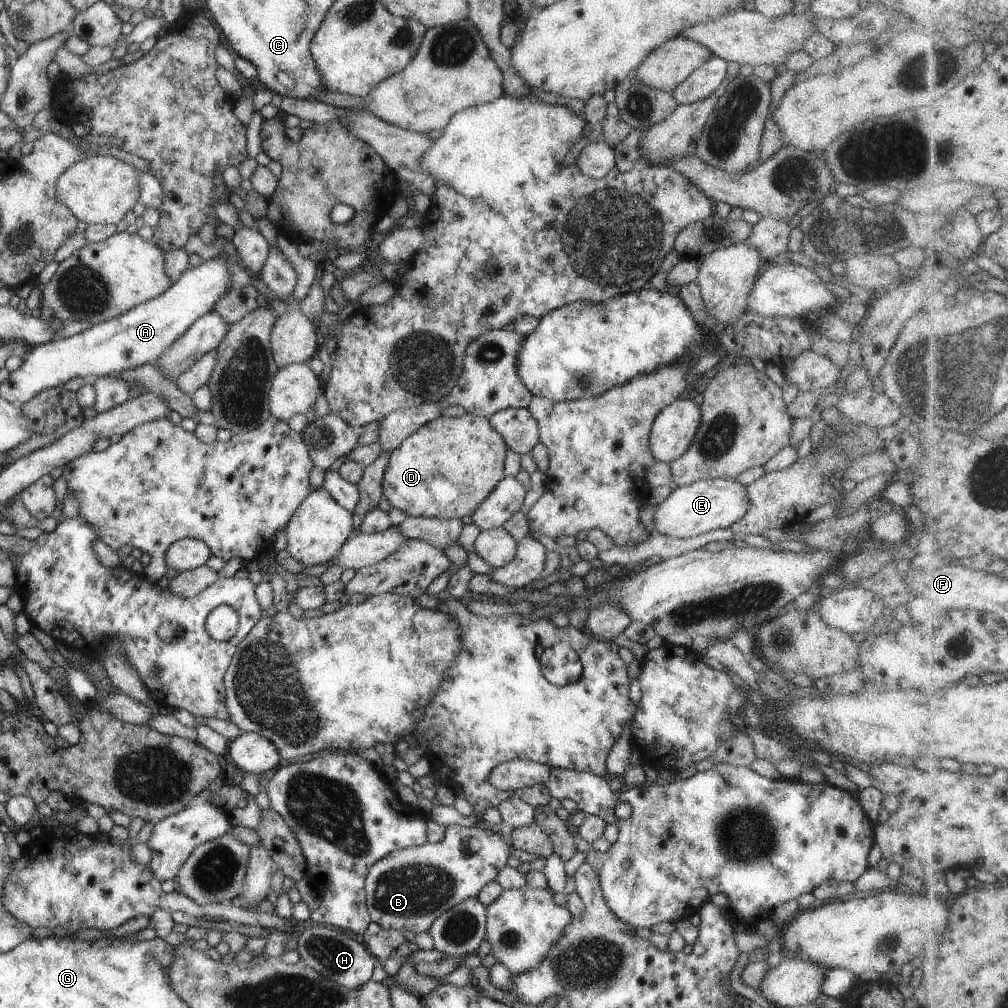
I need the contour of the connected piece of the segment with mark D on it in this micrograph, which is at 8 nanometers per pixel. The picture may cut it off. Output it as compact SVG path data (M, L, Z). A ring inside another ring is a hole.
M506 408L499 409L488 417L473 416L466 412L464 416L460 417L446 417L439 416L426 422L412 432L395 448L395 450L389 451L389 458L387 458L387 464L385 464L385 470L383 472L381 480L381 492L385 499L389 502L391 507L398 508L401 512L404 512L407 516L412 517L435 517L438 519L460 519L463 516L471 516L475 507L487 496L497 482L499 482L504 477L504 458L506 457L506 452L511 450L518 455L523 453L529 453L531 448L538 443L538 426L535 419L529 414L527 409L516 409L516 408Z

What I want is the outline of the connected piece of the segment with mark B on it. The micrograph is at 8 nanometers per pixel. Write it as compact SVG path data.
M453 824L445 827L440 842L425 841L419 846L389 852L366 870L363 892L370 922L375 922L383 930L409 930L416 934L427 931L442 912L453 908L465 898L475 897L485 884L494 880L499 870L506 866L510 847L503 841L498 830Z

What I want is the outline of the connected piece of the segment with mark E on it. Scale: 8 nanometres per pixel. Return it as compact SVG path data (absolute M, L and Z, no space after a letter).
M735 478L700 479L678 486L663 502L652 506L653 531L671 538L687 539L715 529L727 529L747 512L747 508L745 486Z

